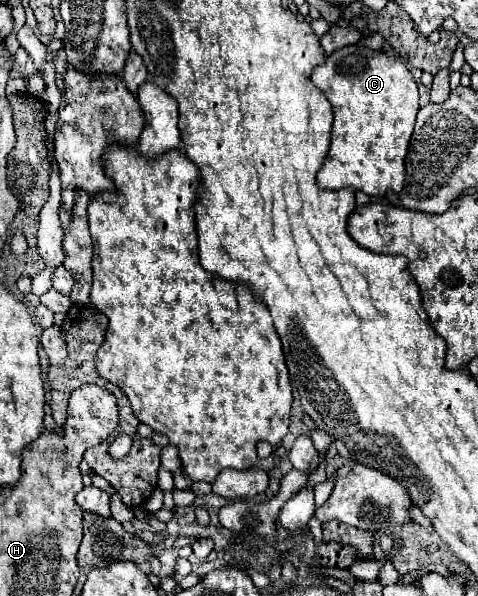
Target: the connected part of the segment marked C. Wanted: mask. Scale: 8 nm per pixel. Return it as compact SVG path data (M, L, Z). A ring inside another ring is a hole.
M350 45L334 51L326 61L312 71L312 83L328 97L334 111L332 143L318 171L318 185L322 189L342 189L352 187L364 191L370 197L384 197L388 191L402 191L404 187L404 157L408 153L408 143L414 131L418 105L418 83L400 59L388 57L382 51L372 51L368 47Z

